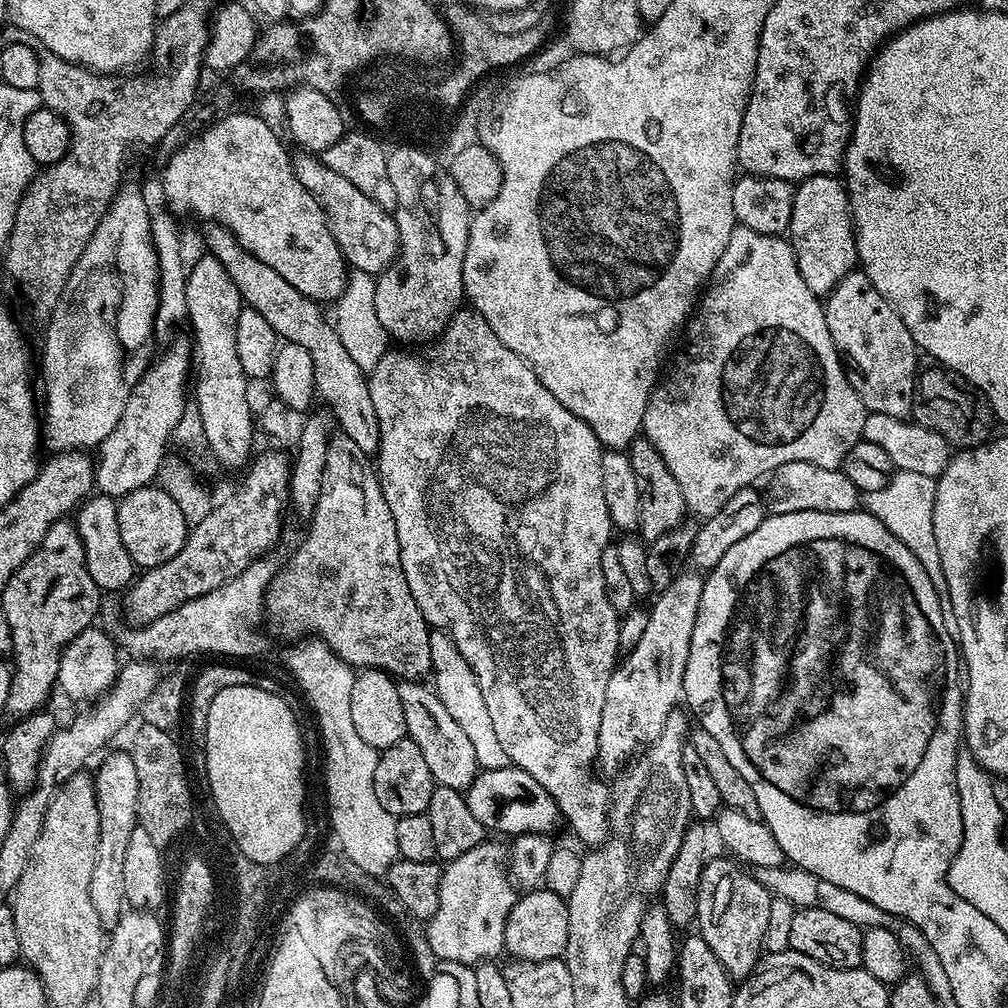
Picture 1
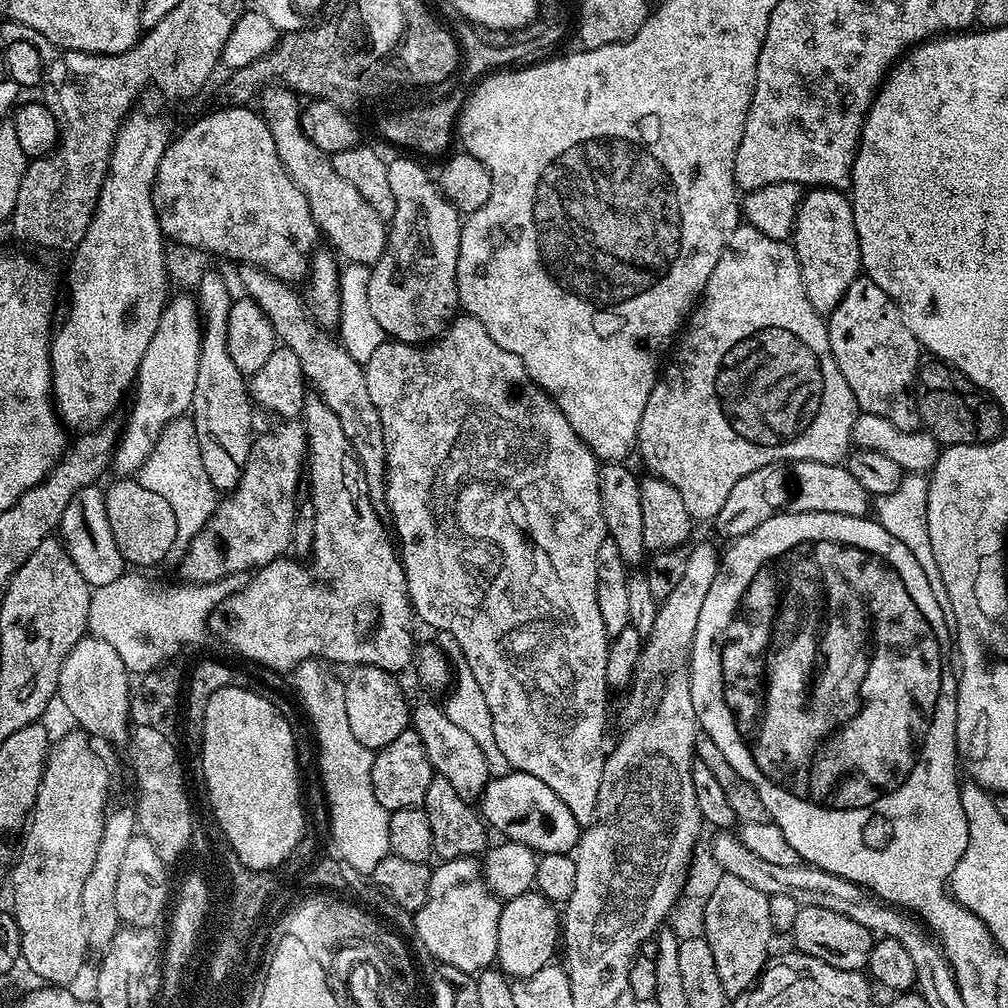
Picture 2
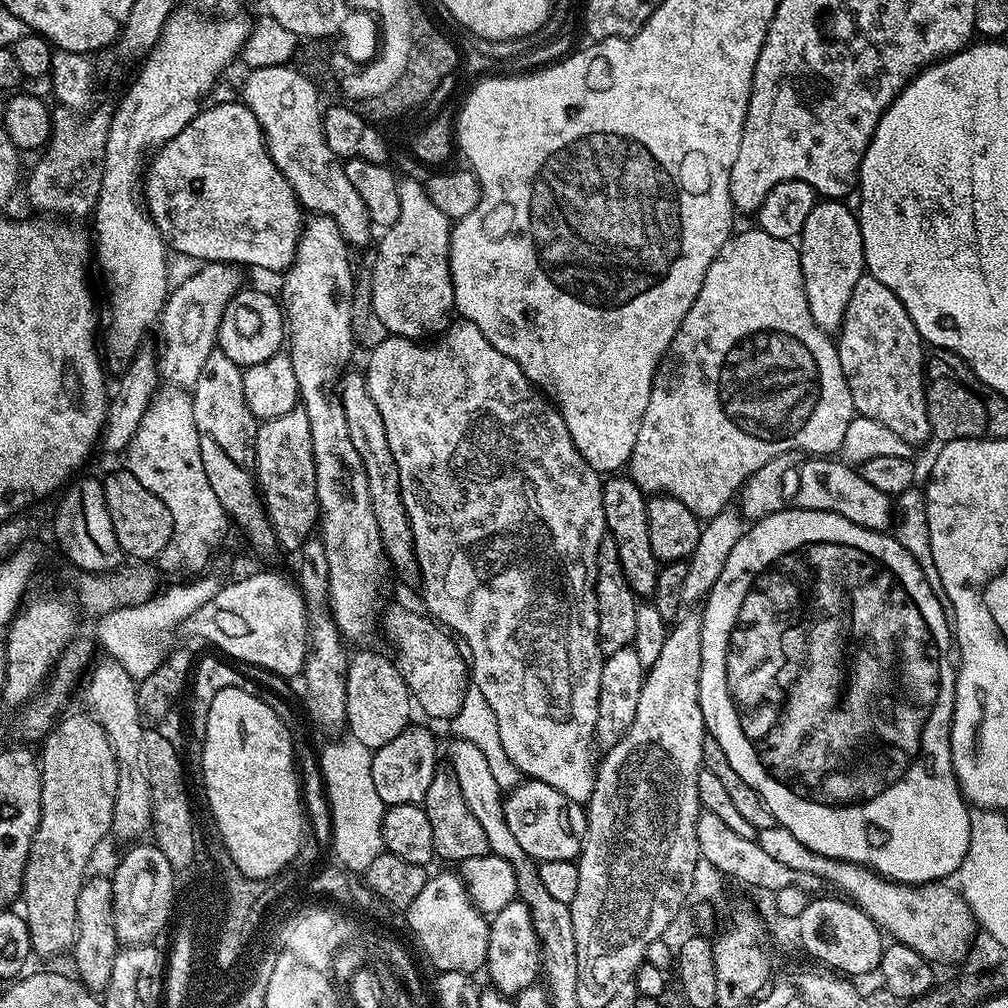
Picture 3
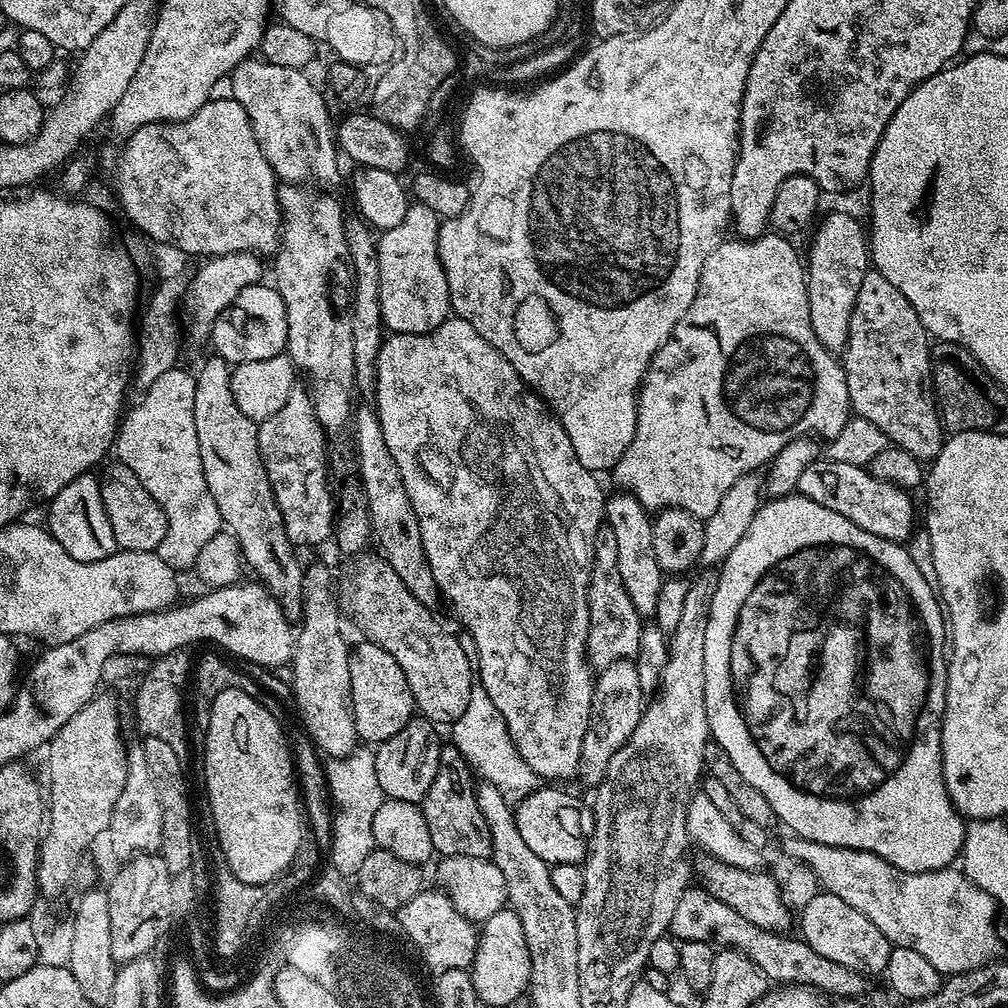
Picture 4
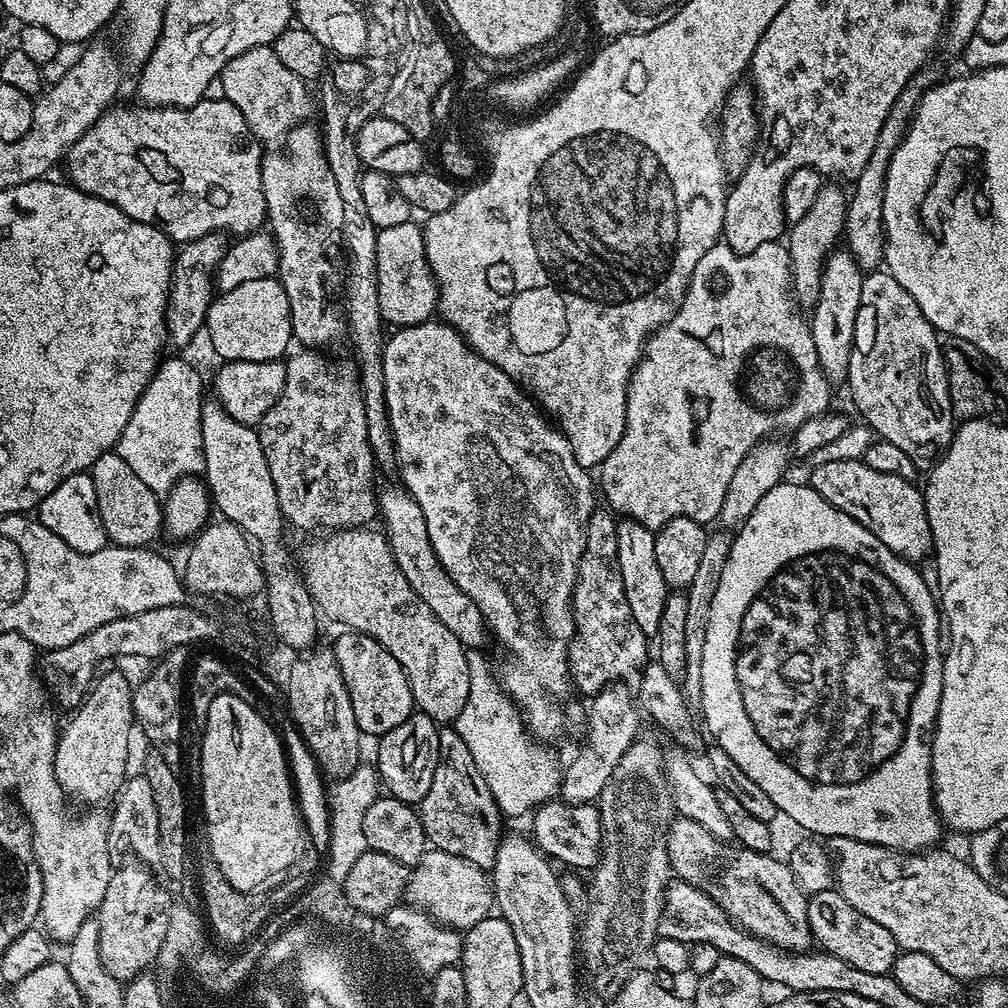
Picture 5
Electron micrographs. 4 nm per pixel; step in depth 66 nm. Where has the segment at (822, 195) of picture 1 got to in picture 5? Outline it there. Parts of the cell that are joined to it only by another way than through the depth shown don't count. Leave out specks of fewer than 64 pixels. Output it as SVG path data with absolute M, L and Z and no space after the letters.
M847 250L833 251L824 262L824 273L818 290L818 302L810 309L810 327L814 338L814 350L818 350L818 362L826 378L836 386L848 379L850 354L854 342L854 322L860 309L860 295L865 273L860 263Z

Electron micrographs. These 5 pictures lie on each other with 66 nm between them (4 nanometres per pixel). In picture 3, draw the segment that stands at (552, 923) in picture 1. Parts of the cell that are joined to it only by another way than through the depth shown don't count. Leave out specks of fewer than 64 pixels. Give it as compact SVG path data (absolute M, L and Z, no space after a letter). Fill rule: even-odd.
M519 898L512 900L510 906L502 906L491 917L488 929L488 962L486 973L491 987L512 998L516 993L526 990L537 983L541 975L541 948L538 934L535 933L531 912ZM537 975L537 977L536 977Z

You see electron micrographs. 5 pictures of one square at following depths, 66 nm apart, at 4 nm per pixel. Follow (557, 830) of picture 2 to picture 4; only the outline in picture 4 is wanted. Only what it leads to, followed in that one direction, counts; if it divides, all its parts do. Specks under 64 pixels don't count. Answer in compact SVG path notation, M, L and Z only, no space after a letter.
M541 786L514 808L518 831L522 834L523 841L549 866L580 864L588 854L588 842L592 839L594 830L591 807L560 788L563 787Z

